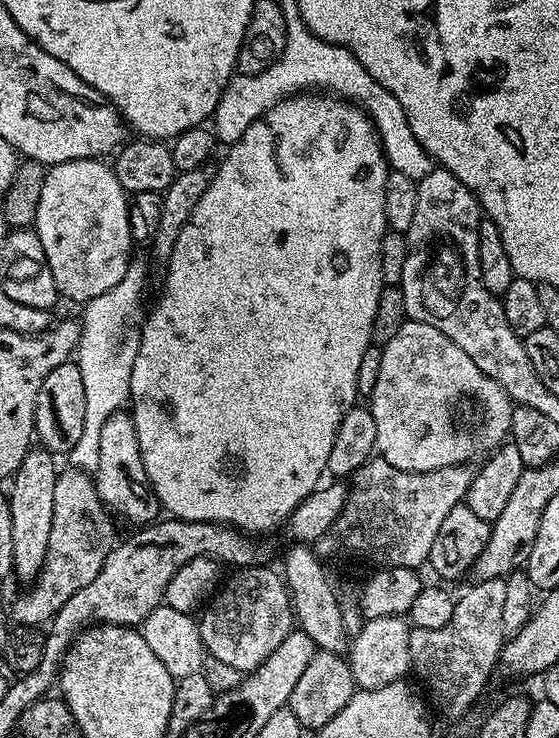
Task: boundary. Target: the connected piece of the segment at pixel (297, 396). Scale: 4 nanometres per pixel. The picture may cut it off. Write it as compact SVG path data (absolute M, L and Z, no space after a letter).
M297 94L288 96L285 100L280 100L271 108L266 110L251 124L242 134L242 138L237 144L231 145L227 149L224 161L220 164L220 169L216 173L211 173L205 193L194 206L189 220L182 226L178 240L174 243L174 250L169 258L164 276L164 293L160 296L160 301L152 308L152 313L148 316L148 321L144 324L144 329L138 335L136 346L136 357L134 366L130 374L130 415L134 422L134 430L138 434L138 450L142 454L142 466L148 475L148 482L152 485L152 491L157 500L160 501L161 509L169 517L178 520L210 520L217 524L235 526L248 534L256 532L268 532L271 528L276 528L280 523L287 521L292 512L312 491L321 487L323 477L328 470L328 459L330 458L330 446L334 446L334 434L338 434L338 426L342 422L344 415L357 403L358 393L358 365L362 363L362 354L372 344L372 327L374 326L374 310L378 310L378 298L382 294L385 282L382 278L382 238L389 232L386 222L386 178L390 171L388 160L384 156L384 147L380 144L380 135L376 133L375 123L368 117L368 113L363 108L345 100L335 94Z

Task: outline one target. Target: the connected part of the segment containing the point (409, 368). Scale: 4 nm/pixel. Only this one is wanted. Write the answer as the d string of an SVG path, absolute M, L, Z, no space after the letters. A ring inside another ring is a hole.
M405 320L402 330L382 346L382 366L370 397L374 427L378 430L376 452L379 459L407 472L433 472L455 464L467 465L475 456L491 454L509 439L512 430L512 399L470 359L470 354L454 346L442 330L426 322Z

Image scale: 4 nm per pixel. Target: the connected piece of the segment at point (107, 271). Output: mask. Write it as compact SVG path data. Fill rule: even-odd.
M100 158L90 160L71 160L65 164L53 164L48 168L46 174L46 182L42 182L42 198L38 198L38 210L36 211L36 222L34 230L38 234L38 238L42 242L42 250L46 250L46 262L50 266L50 274L54 274L54 286L57 293L61 297L64 296L68 300L80 300L79 302L87 302L98 298L98 294L106 294L114 286L118 286L118 282L122 282L122 278L126 274L130 263L128 255L132 252L134 241L130 234L130 222L128 221L128 202L129 197L124 191L124 187L118 182L115 171L111 167L104 165L105 161Z

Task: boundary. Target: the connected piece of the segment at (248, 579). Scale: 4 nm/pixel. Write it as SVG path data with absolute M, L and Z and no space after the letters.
M244 566L233 571L236 573L229 580L227 577L223 581L222 587L209 599L198 616L200 637L204 643L205 653L218 658L220 662L226 662L226 666L234 666L234 670L242 674L253 672L258 666L262 666L262 662L274 650L278 650L278 646L282 646L282 638L286 638L294 628L292 597L283 575L279 571L271 572L268 568L260 567Z

